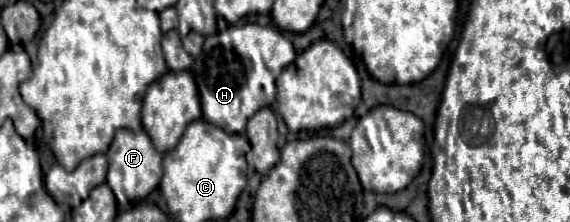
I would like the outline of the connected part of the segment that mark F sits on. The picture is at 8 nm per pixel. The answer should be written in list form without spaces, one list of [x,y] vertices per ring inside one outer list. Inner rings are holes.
[[[118,130],[114,142],[108,150],[108,186],[112,188],[118,204],[124,200],[134,202],[146,198],[158,184],[162,176],[162,154],[156,152],[146,132],[132,132],[132,130]]]

